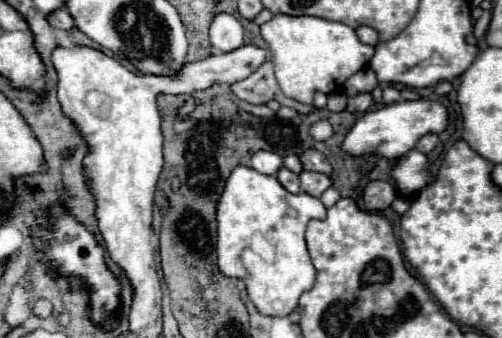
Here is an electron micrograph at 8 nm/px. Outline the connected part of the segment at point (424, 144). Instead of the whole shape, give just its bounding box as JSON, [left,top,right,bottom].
[416,135,438,153]

